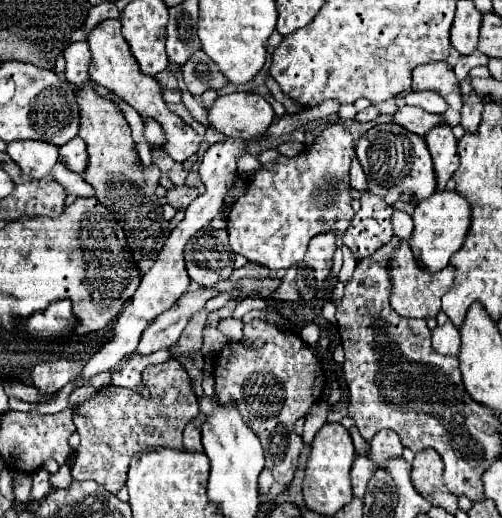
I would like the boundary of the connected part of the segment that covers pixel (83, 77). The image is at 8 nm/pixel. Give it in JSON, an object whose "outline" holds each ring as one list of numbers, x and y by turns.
{"outline":[[73,42,71,46,67,46,65,50,65,60,67,60,67,68,65,68,65,78,75,84,75,86,83,86,89,82,89,62,91,62,91,52,89,52,89,44,87,42]]}

